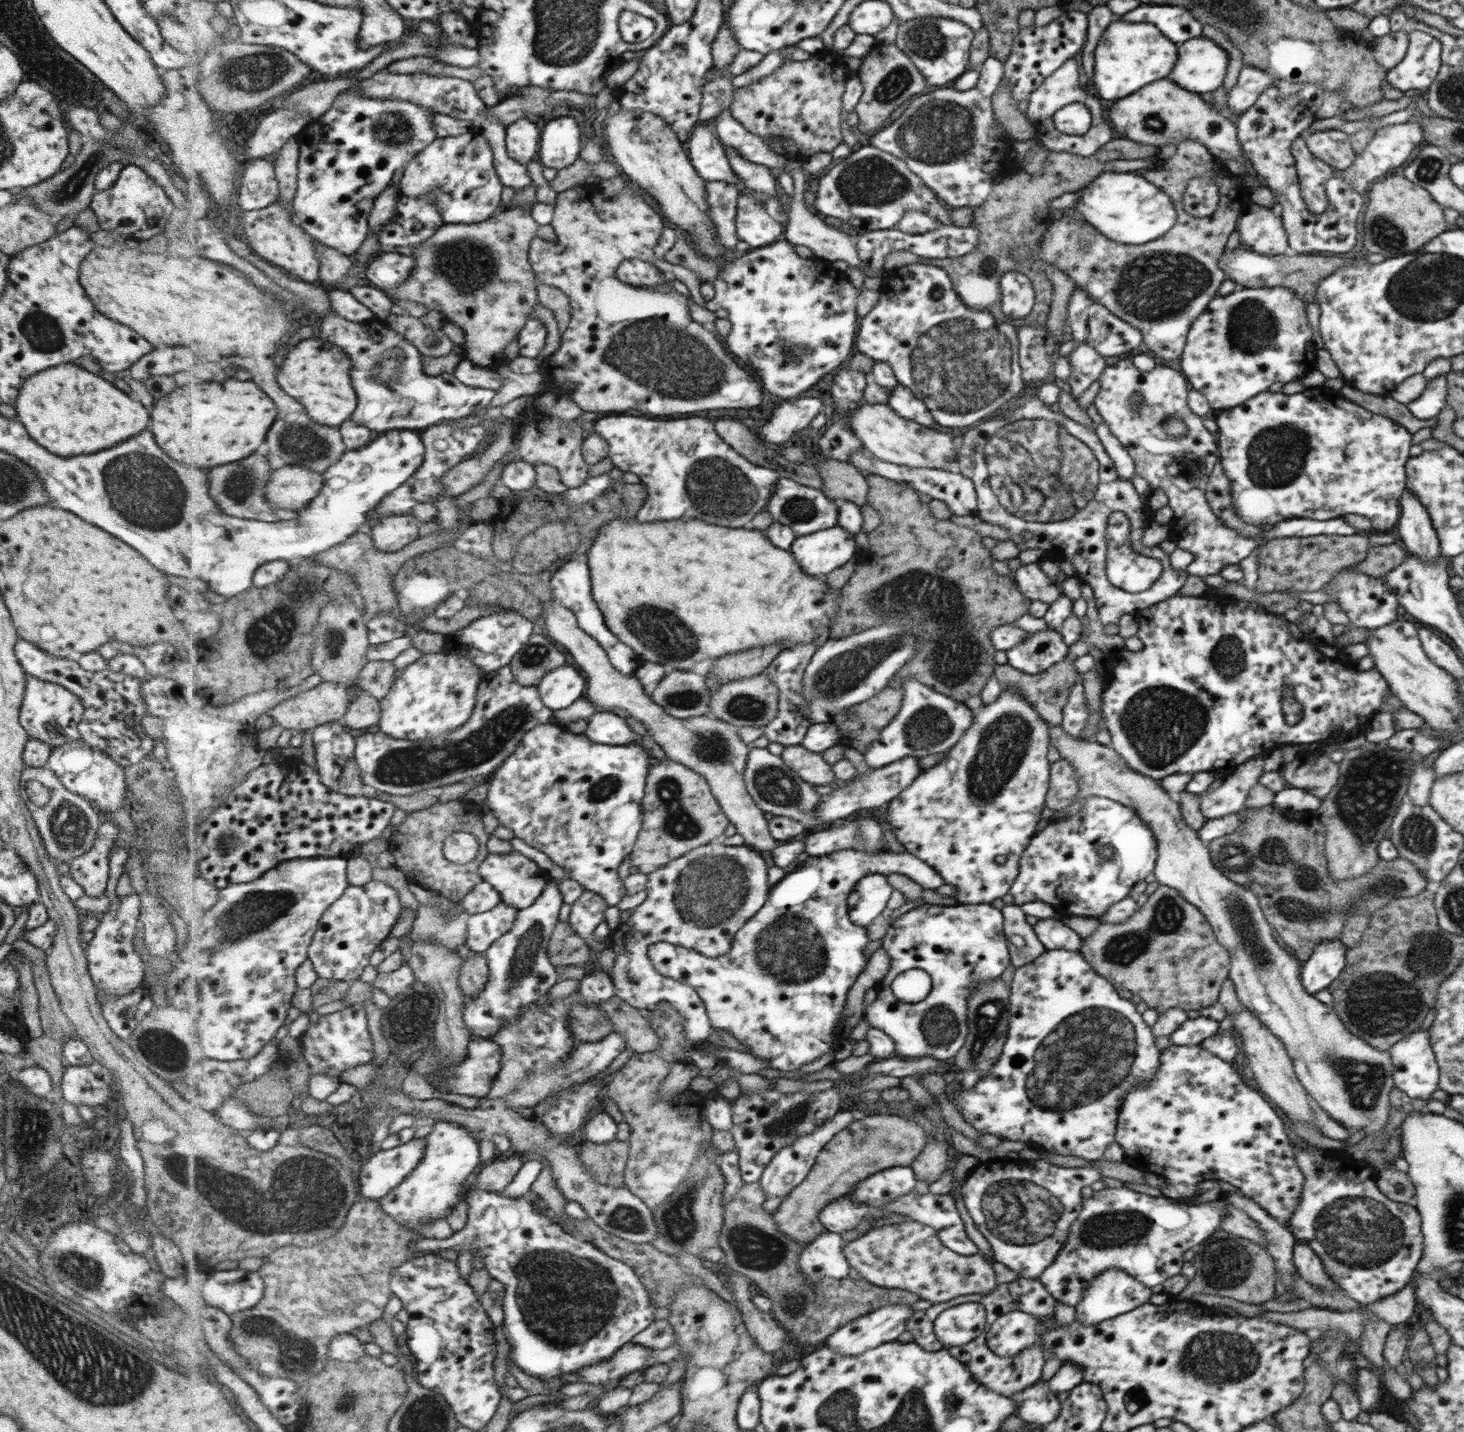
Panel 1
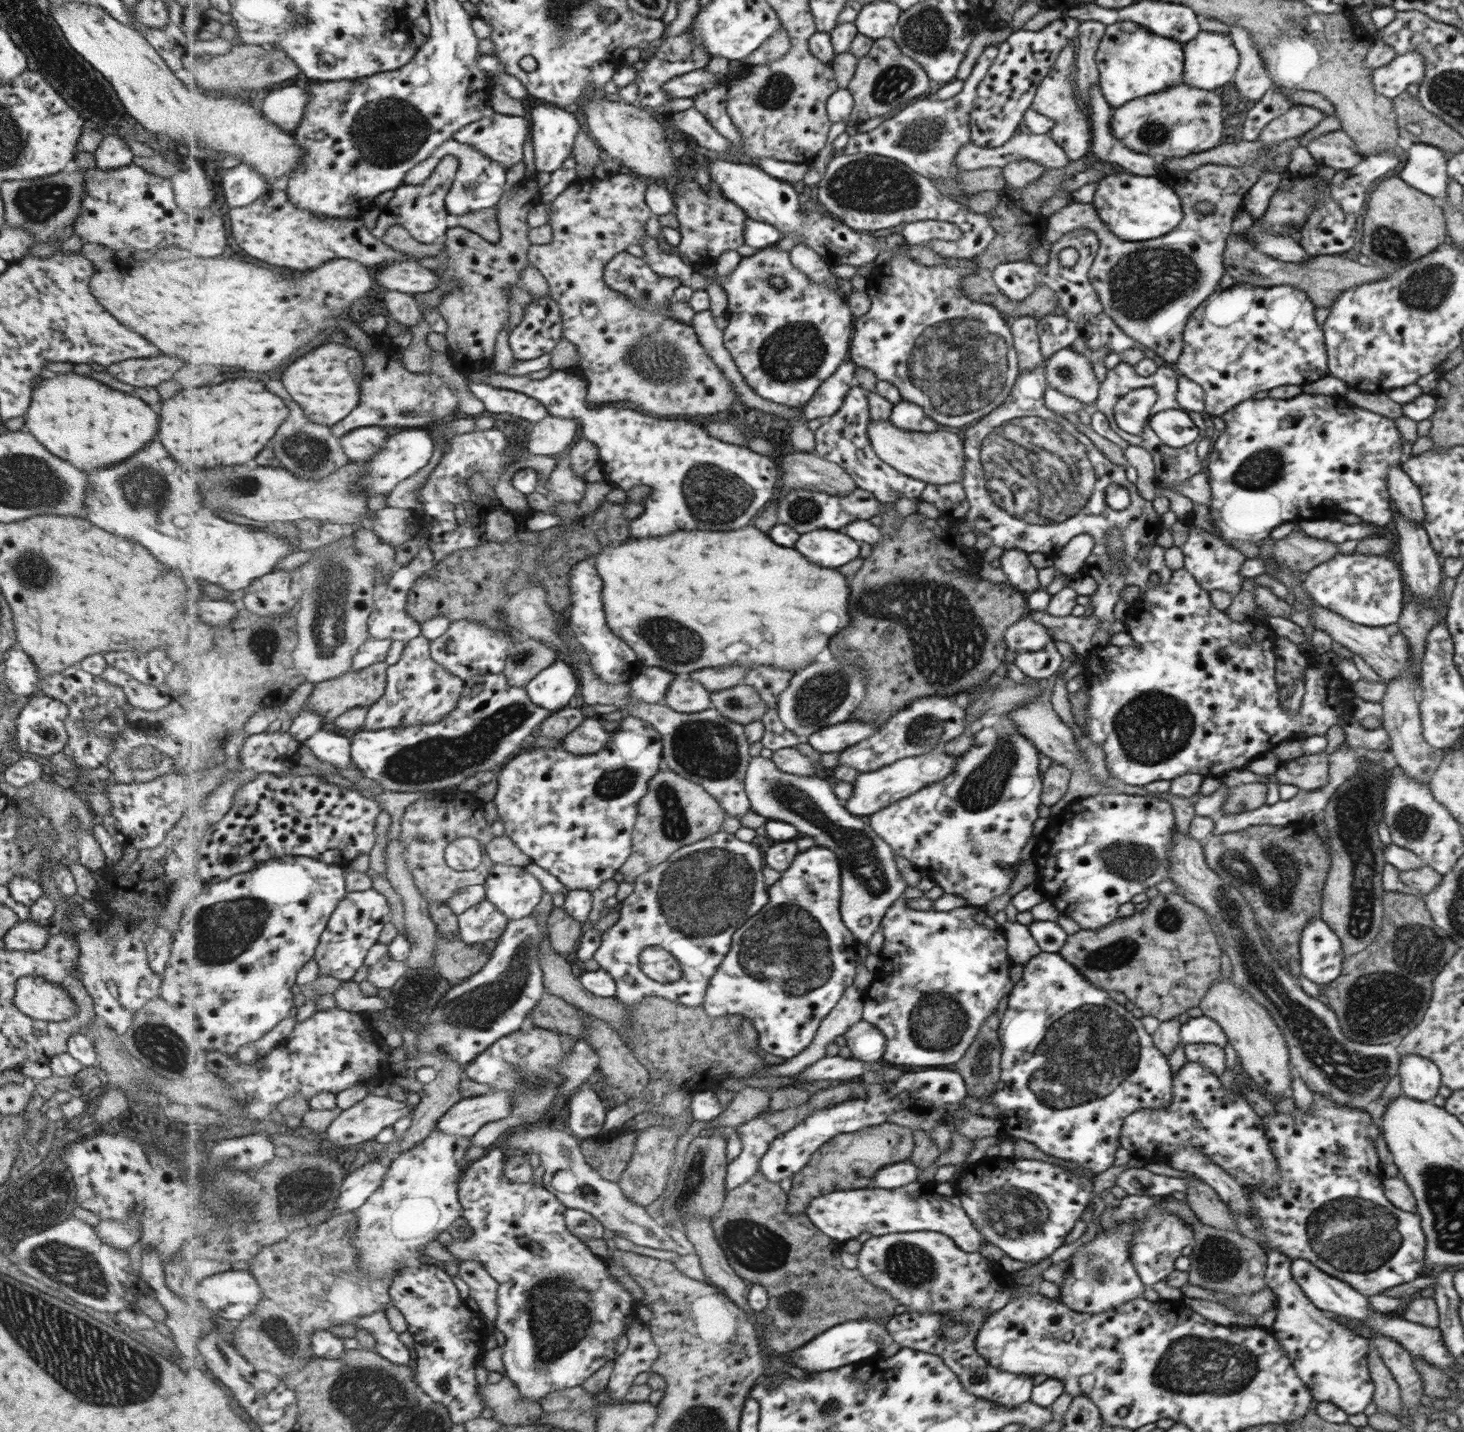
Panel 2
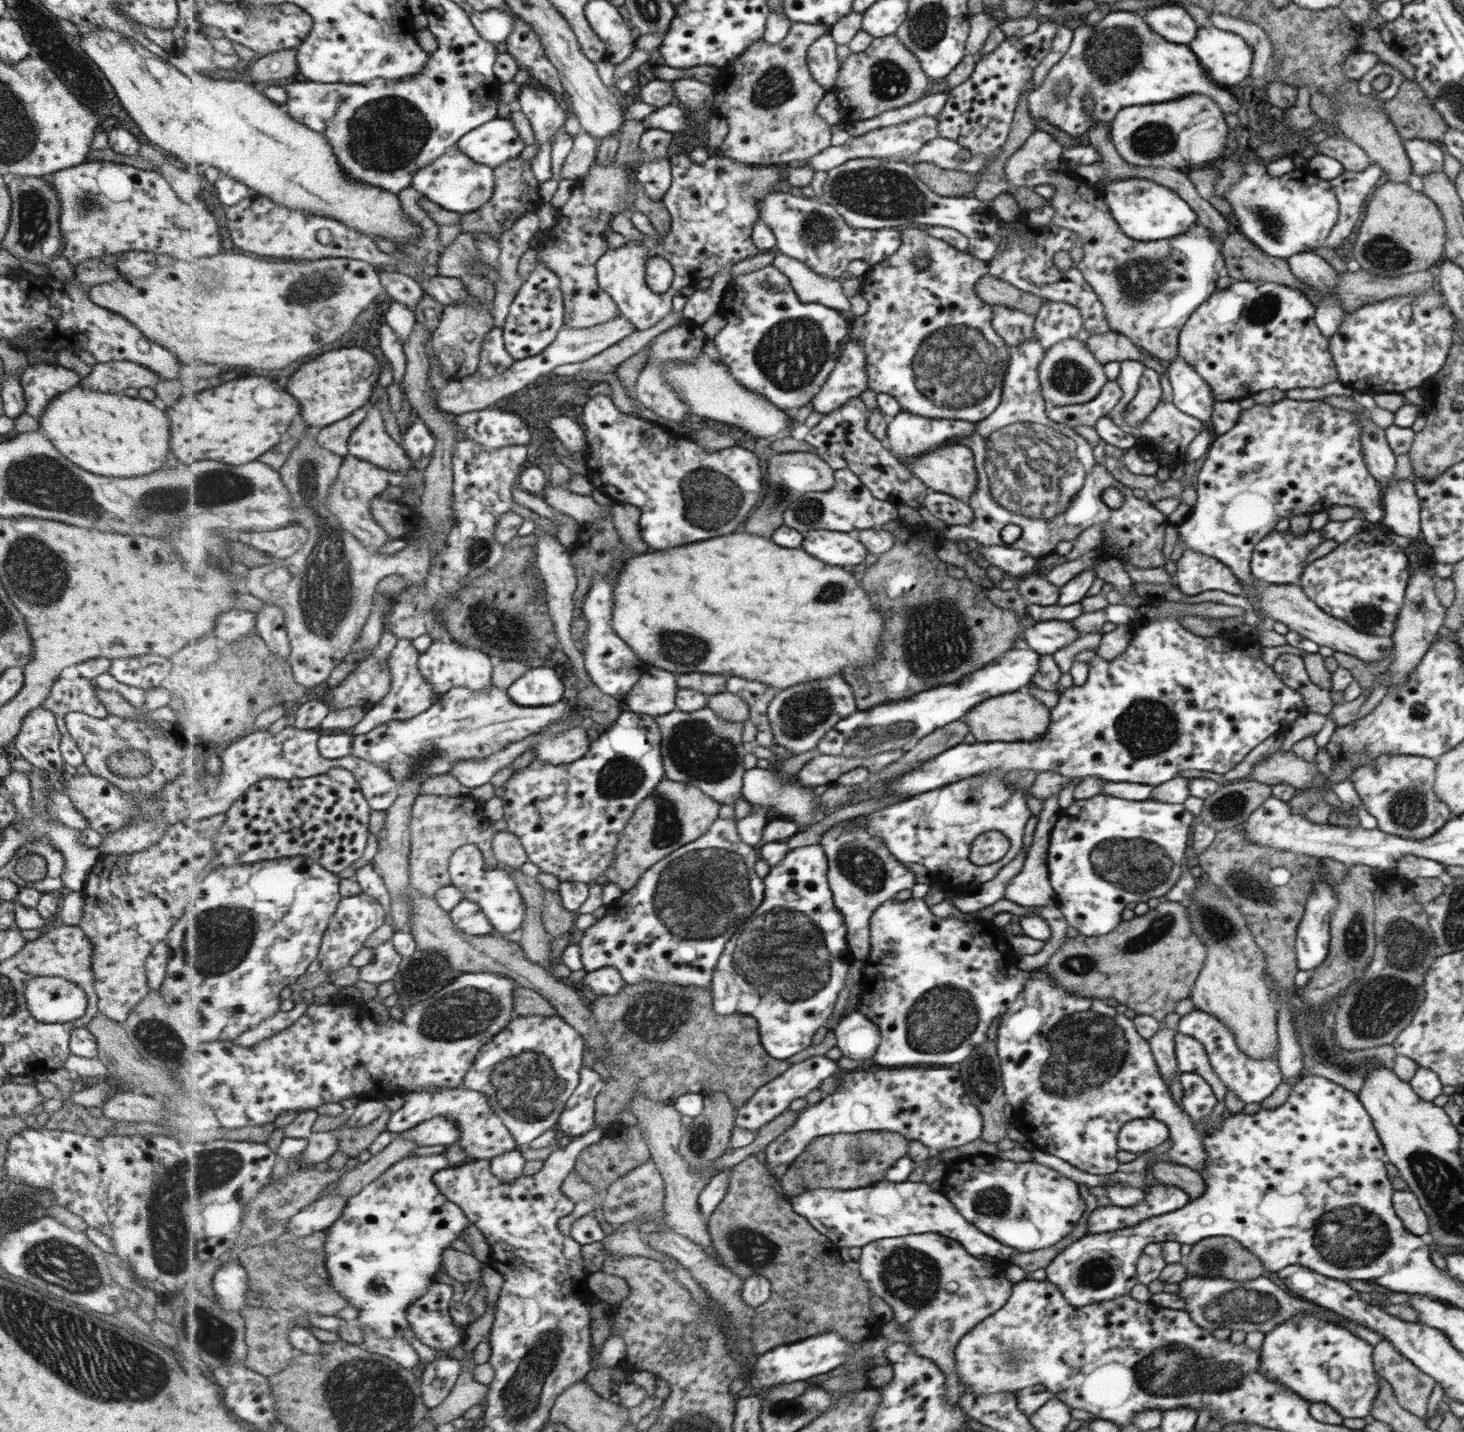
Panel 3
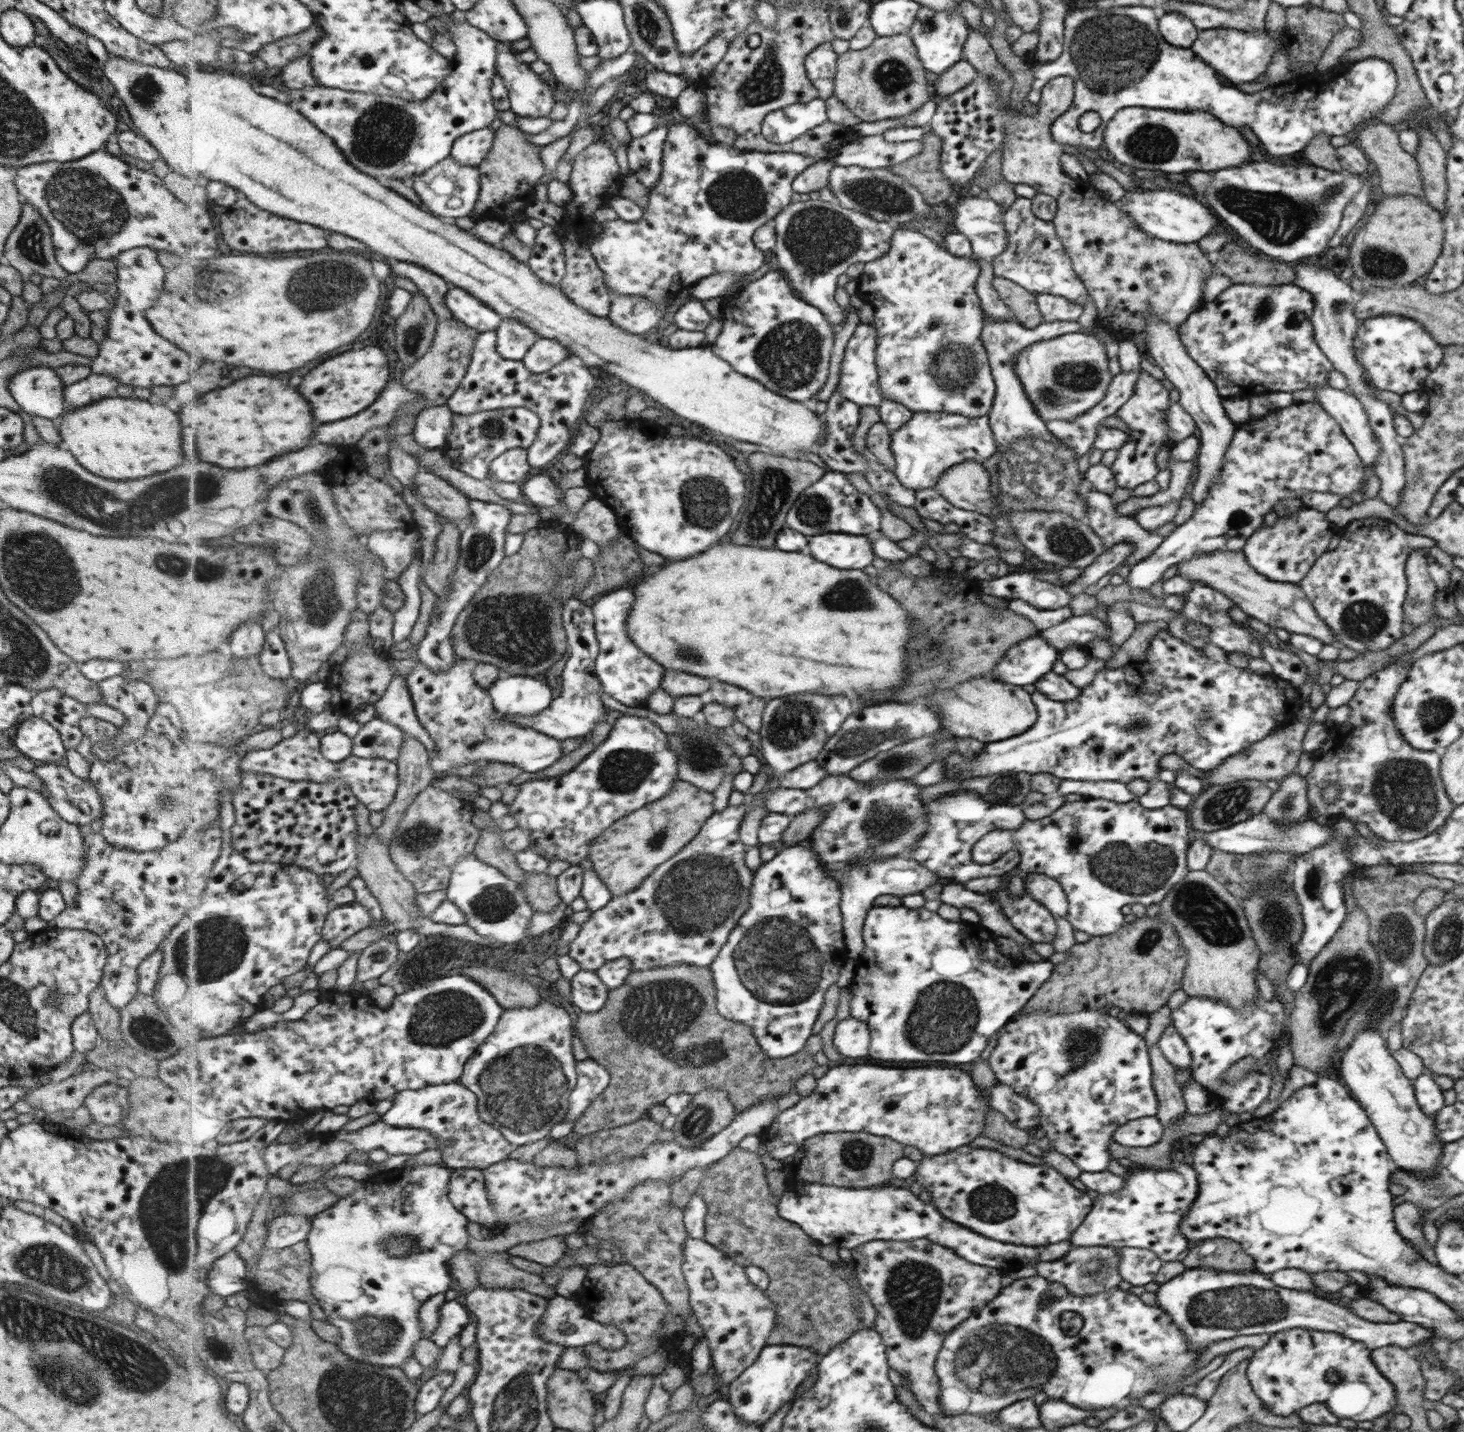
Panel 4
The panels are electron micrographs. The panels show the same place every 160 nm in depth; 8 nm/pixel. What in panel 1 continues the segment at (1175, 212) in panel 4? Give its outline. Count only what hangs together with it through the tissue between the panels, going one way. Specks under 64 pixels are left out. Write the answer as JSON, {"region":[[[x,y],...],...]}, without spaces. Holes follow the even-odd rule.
{"region":[[[1105,170],[1089,185],[1075,193],[1079,195],[1079,199],[1075,203],[1073,212],[1077,212],[1082,220],[1091,225],[1100,235],[1105,235],[1109,240],[1121,244],[1143,245],[1163,236],[1175,223],[1176,213],[1167,194],[1149,180],[1136,176],[1134,173],[1116,174],[1113,171]]]}

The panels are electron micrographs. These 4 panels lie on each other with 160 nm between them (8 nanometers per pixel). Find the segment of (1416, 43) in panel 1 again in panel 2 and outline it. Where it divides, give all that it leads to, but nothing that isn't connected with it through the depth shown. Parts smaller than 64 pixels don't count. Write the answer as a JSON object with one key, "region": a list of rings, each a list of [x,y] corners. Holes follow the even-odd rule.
{"region":[[[1411,50],[1396,56],[1389,64],[1373,70],[1373,89],[1375,94],[1385,98],[1401,95],[1408,84],[1418,84],[1425,76],[1425,58],[1418,50]]]}

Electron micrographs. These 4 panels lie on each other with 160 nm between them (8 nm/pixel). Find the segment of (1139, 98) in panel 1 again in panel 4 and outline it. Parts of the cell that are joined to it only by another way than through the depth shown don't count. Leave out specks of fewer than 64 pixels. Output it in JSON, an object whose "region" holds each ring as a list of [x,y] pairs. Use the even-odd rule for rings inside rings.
{"region":[[[1130,106],[1127,110],[1119,110],[1115,118],[1110,118],[1102,126],[1102,142],[1107,152],[1113,156],[1118,165],[1126,165],[1134,169],[1160,171],[1164,174],[1185,173],[1187,171],[1204,171],[1211,173],[1230,167],[1241,167],[1249,164],[1251,150],[1236,128],[1227,126],[1213,114],[1205,114],[1203,110],[1183,112],[1181,110],[1146,109]]]}

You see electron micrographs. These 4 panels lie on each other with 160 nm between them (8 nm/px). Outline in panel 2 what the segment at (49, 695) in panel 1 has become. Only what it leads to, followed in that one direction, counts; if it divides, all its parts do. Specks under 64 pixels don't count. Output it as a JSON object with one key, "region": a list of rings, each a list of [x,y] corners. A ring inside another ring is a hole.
{"region":[[[41,694],[30,696],[16,716],[16,734],[14,736],[16,743],[14,746],[21,754],[33,754],[33,756],[44,759],[62,751],[67,742],[67,731],[63,726],[67,713],[67,707],[55,699]]]}

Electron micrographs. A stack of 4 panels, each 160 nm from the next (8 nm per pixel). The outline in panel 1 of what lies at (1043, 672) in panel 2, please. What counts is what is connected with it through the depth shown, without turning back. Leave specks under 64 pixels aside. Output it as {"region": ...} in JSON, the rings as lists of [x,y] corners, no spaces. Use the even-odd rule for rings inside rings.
{"region":[[[1048,629],[1027,634],[1018,646],[1005,651],[1006,664],[1034,675],[1061,661],[1067,652],[1068,647],[1058,632]]]}

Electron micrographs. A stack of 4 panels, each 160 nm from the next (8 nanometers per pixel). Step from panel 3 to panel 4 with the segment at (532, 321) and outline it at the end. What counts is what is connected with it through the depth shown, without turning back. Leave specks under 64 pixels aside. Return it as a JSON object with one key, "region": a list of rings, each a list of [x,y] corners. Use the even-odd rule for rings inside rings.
{"region":[[[544,225],[538,230],[532,255],[527,263],[540,280],[560,288],[567,273],[567,263],[564,242],[556,229]],[[504,318],[495,331],[498,353],[507,360],[521,361],[541,337],[518,318]]]}

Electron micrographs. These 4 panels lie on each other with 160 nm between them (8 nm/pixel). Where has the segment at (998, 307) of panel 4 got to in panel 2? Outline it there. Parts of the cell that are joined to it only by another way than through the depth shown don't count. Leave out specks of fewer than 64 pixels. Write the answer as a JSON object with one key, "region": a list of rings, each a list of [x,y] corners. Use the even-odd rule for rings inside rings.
{"region":[[[1001,314],[1010,330],[1016,361],[1021,369],[1043,365],[1044,356],[1039,348],[1036,333],[1037,320],[1032,316]]]}

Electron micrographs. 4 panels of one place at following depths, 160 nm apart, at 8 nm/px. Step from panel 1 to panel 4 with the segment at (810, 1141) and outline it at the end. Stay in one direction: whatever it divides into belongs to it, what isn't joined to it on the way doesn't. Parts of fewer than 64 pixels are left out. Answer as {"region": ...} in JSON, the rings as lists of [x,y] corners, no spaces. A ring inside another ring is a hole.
{"region":[[[851,1064],[846,1065],[835,1065],[829,1068],[829,1070],[817,1081],[817,1088],[803,1093],[803,1098],[793,1107],[781,1112],[777,1117],[777,1120],[761,1134],[763,1147],[772,1158],[783,1161],[785,1158],[792,1156],[795,1158],[796,1154],[803,1144],[811,1138],[818,1137],[824,1133],[862,1133],[865,1132],[867,1135],[879,1137],[888,1137],[889,1139],[895,1140],[897,1143],[901,1143],[905,1148],[907,1146],[917,1147],[924,1155],[935,1156],[938,1154],[947,1153],[953,1149],[959,1149],[963,1146],[967,1146],[970,1142],[975,1142],[975,1138],[979,1138],[983,1135],[983,1130],[986,1129],[986,1114],[991,1110],[998,1111],[1005,1117],[1009,1123],[1011,1123],[1020,1132],[1035,1128],[1039,1123],[1039,1108],[1035,1104],[1031,1104],[1031,1100],[1023,1098],[1022,1095],[1014,1093],[1014,1089],[1009,1085],[999,1083],[995,1081],[988,1089],[980,1091],[976,1089],[975,1083],[965,1072],[961,1070],[955,1070],[955,1068],[937,1068],[937,1066],[925,1066],[925,1068],[881,1068],[881,1066],[873,1066],[873,1064]]]}

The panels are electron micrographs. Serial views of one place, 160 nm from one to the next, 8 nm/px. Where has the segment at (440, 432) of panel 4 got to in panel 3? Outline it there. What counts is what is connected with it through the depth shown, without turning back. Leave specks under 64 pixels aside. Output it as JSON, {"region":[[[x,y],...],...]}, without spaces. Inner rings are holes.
{"region":[[[418,418],[407,427],[401,446],[415,463],[424,464],[434,453],[436,442],[437,439],[431,427]]]}

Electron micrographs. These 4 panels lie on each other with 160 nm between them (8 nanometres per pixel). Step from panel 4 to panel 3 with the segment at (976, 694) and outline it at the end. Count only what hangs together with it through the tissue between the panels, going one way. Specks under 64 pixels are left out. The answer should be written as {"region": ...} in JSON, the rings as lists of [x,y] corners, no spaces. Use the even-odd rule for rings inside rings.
{"region":[[[1024,690],[993,696],[969,709],[961,718],[978,742],[1035,741],[1045,736],[1051,722],[1050,710]]]}

